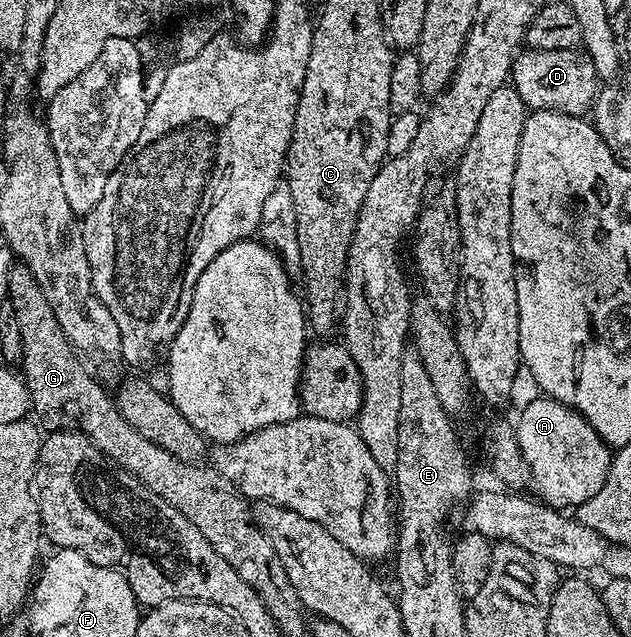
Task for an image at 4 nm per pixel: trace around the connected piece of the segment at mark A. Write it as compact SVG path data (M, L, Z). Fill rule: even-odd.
M541 396L537 400L533 400L533 404L529 404L529 408L518 411L517 417L519 417L519 422L514 423L515 435L521 444L525 464L529 464L533 490L536 490L534 493L546 505L556 508L568 508L567 506L577 508L593 496L597 496L597 492L601 492L601 488L609 476L613 450L577 411L556 402L554 398Z

